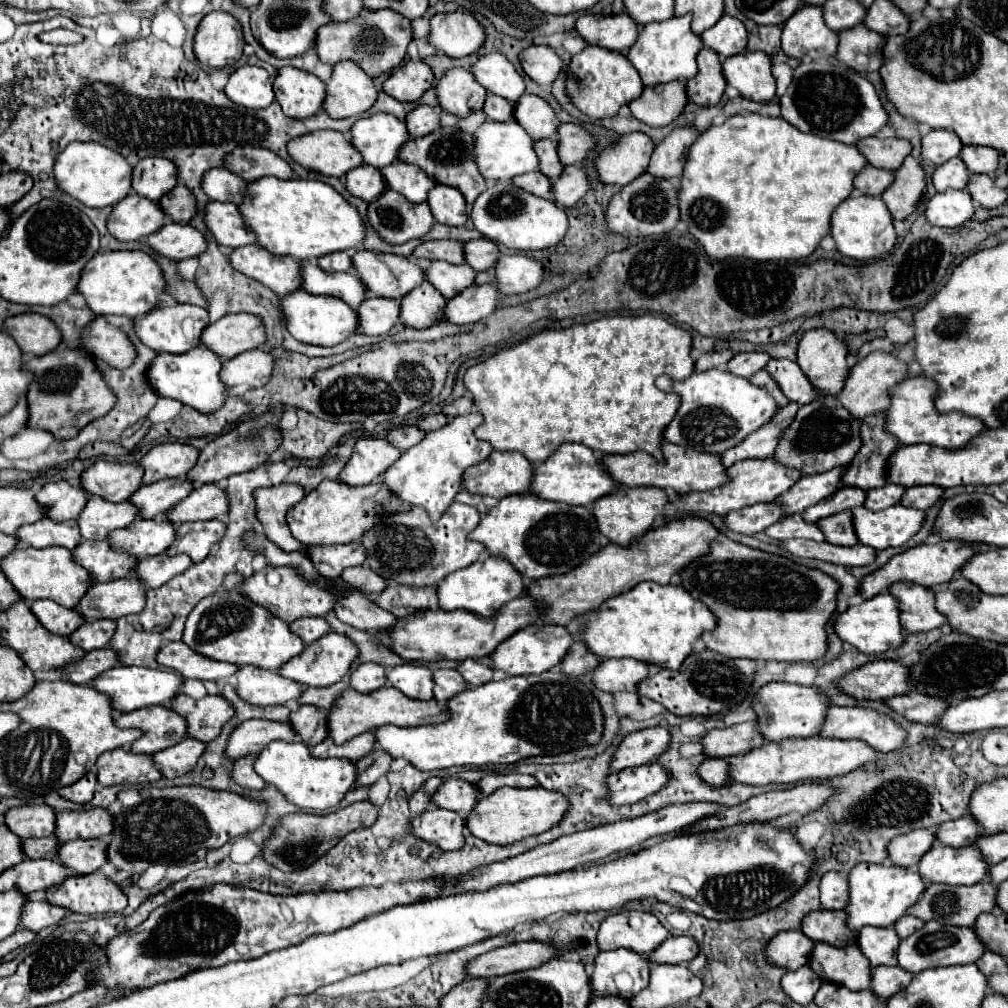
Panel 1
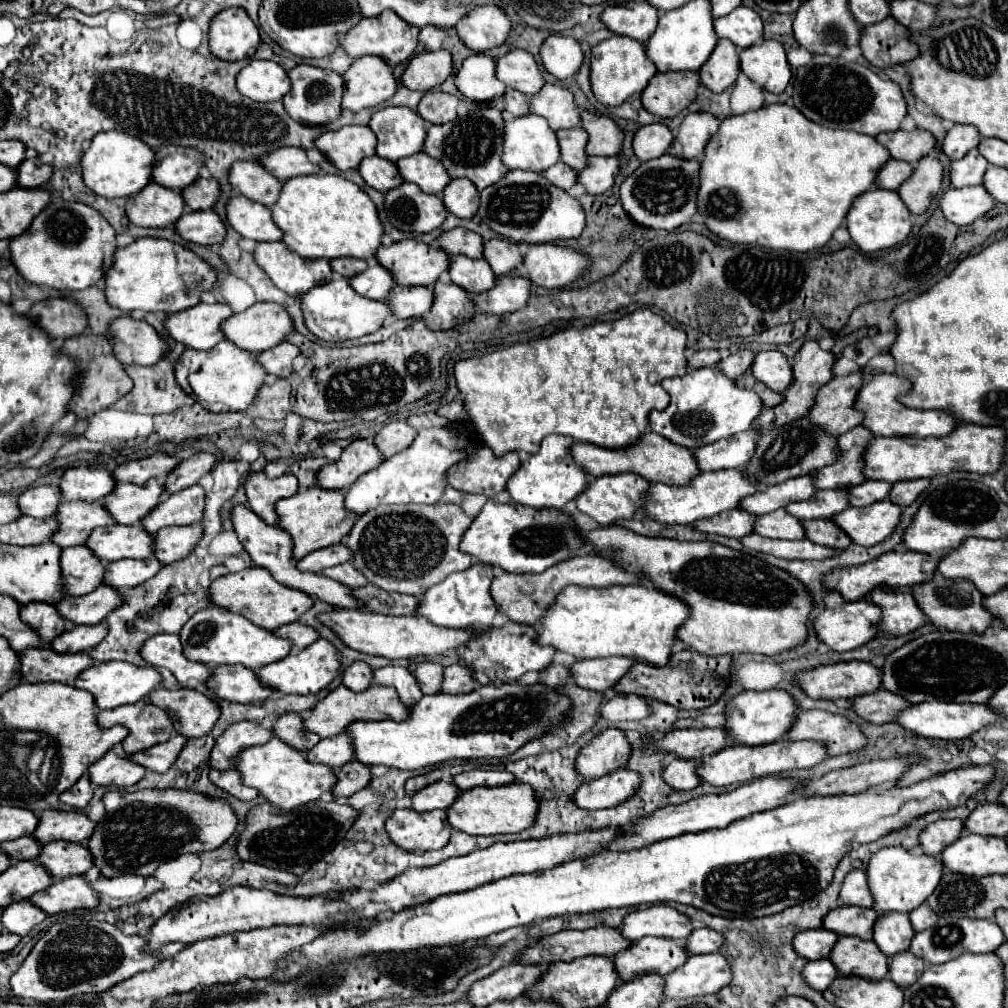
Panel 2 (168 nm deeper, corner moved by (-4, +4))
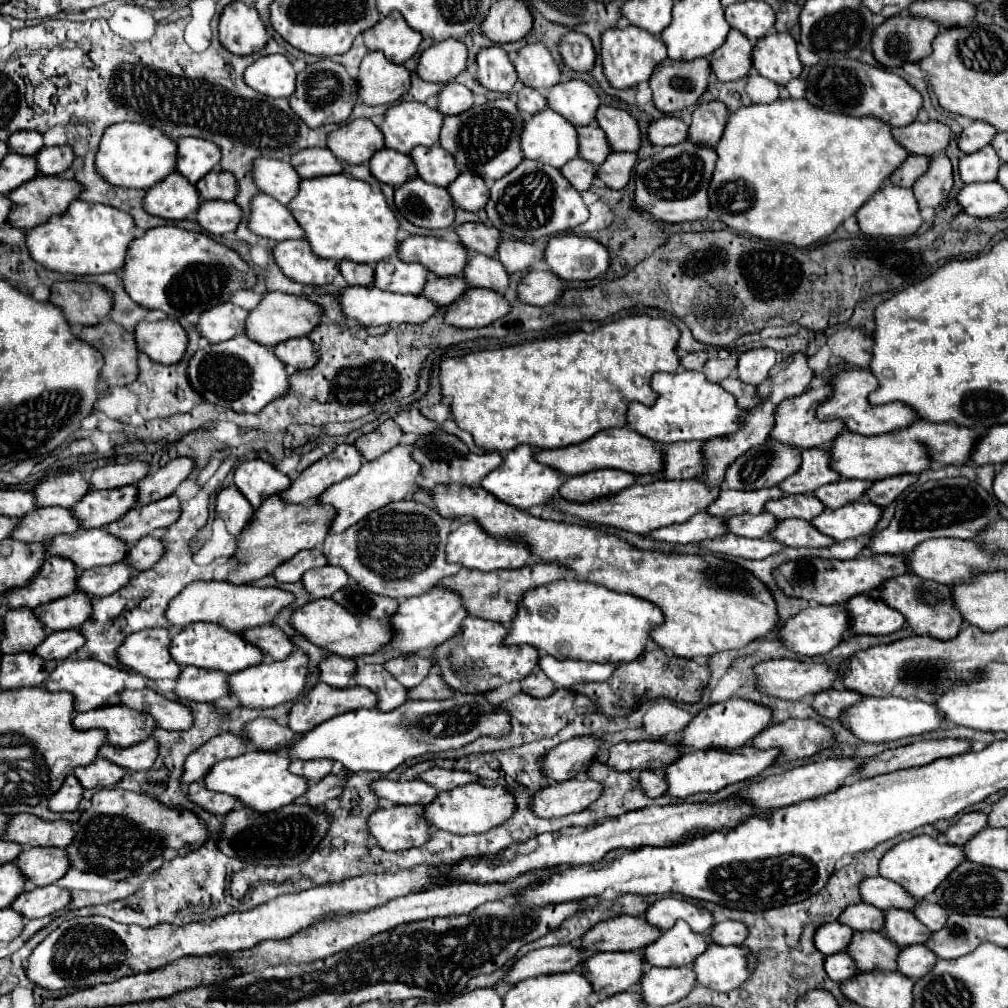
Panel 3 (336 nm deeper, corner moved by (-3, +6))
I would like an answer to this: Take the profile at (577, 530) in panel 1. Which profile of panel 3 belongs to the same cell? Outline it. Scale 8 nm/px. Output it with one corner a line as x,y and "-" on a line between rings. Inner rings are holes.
476,521
462,523
456,531
450,533
448,545
446,545
446,557
448,563
458,563
466,569
478,569
478,571
498,571
498,569
520,569
526,565
528,559
532,559
532,553
522,543
516,543
512,539
494,539

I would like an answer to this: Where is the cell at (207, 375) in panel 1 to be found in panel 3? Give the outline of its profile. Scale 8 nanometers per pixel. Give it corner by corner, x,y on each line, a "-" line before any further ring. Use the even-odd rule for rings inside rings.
246,335
196,351
188,365
188,377
192,387
206,401
236,413
258,413
276,397
284,397
290,389
290,375
286,373
286,365
274,355
274,347
260,345

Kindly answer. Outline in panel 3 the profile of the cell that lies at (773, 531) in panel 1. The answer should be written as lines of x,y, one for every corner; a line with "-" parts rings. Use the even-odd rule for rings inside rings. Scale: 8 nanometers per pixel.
770,513
760,515
740,515
724,519
730,533
738,537
752,537
752,539
768,539
776,527
776,519

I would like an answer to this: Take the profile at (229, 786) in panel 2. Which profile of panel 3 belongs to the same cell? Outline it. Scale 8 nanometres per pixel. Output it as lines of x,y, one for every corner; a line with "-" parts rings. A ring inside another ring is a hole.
202,781
188,785
188,799
212,815
226,815
236,807
236,799
226,793
212,793
204,789

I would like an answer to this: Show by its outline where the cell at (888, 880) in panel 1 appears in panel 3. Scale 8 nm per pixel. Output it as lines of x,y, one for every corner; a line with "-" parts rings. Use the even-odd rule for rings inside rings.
916,835
912,839
900,841
892,847
880,861
880,875
900,883
912,897
924,899
926,895
934,893
934,889
964,861
964,849
944,843
930,835

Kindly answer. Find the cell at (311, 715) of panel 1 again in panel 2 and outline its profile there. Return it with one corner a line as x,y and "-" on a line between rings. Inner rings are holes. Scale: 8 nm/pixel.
299,713
281,715
281,719
273,727
273,733
291,747
297,747
299,751
309,751
319,743
319,735
305,731
305,723

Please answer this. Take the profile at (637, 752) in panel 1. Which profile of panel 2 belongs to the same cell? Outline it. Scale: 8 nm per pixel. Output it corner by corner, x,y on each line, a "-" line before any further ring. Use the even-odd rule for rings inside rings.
607,729
599,733
577,757
577,771
587,779
609,775
629,761
631,743
621,729

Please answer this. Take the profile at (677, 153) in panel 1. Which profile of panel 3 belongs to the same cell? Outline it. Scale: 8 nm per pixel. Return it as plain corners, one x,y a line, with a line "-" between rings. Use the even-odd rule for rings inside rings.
722,101
700,103
692,113
688,139
704,147
716,147
728,121
728,107

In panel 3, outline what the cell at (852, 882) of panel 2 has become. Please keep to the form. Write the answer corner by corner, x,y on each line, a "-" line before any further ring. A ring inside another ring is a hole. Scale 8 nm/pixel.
884,877
864,879
862,885
860,885
860,893
862,893
862,901
866,901
866,903
882,909
882,911
892,909
892,907
896,907
896,909
914,909
916,903
920,903
920,901
916,901
916,897
908,897
908,893
904,893
904,889
900,889
900,885
896,885
894,881
884,879

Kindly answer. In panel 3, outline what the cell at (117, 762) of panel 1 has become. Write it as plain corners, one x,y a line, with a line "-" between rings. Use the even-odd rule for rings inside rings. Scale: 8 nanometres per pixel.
96,757
90,765
76,767
74,775
84,789
102,789
102,787
114,787
124,775
124,769
110,763
104,757

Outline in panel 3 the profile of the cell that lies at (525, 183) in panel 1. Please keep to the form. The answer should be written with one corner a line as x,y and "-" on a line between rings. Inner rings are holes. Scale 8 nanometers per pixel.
576,157
576,159
568,161
562,167
562,173
580,193
588,191
594,185
594,179
596,179
596,167
590,161
584,161
582,157

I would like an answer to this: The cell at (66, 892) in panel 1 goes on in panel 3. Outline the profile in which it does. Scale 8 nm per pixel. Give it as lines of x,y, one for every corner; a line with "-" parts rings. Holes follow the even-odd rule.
56,885
36,887
28,893
20,893
16,901
12,901
12,911
20,913
26,919
42,919
52,915
54,911
64,909
70,903
70,891
60,889

